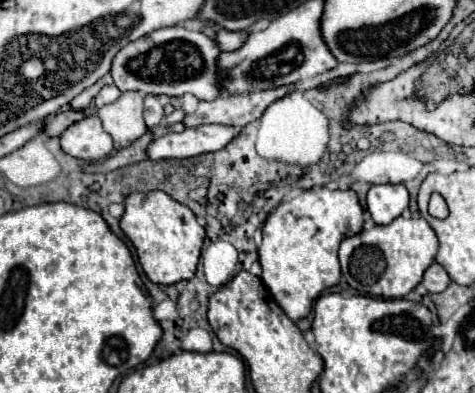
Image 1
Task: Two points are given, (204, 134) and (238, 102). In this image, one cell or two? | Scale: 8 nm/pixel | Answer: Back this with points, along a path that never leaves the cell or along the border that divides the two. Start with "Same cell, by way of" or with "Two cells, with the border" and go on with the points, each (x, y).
Two cells, with the border (186, 128), (198, 127), (199, 125), (206, 124), (221, 124), (238, 127), (240, 130)

